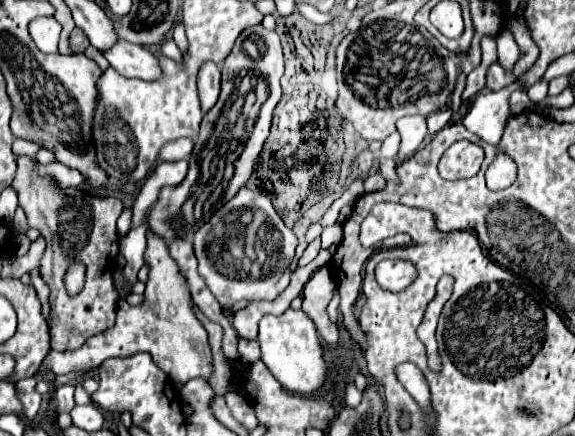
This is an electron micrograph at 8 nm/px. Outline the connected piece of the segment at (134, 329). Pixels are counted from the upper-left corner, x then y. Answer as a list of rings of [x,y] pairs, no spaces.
[[[147,230],[147,250],[145,264],[149,266],[149,280],[145,290],[145,302],[141,306],[130,306],[125,299],[120,299],[116,310],[115,326],[89,338],[85,346],[73,352],[51,350],[37,370],[41,380],[45,372],[51,374],[69,374],[73,370],[97,368],[103,360],[113,356],[129,356],[135,352],[149,352],[153,362],[173,380],[187,382],[191,378],[209,380],[213,372],[213,356],[207,342],[207,332],[201,326],[199,318],[193,312],[193,300],[189,292],[187,278],[181,274],[177,262],[169,256],[165,238]]]

